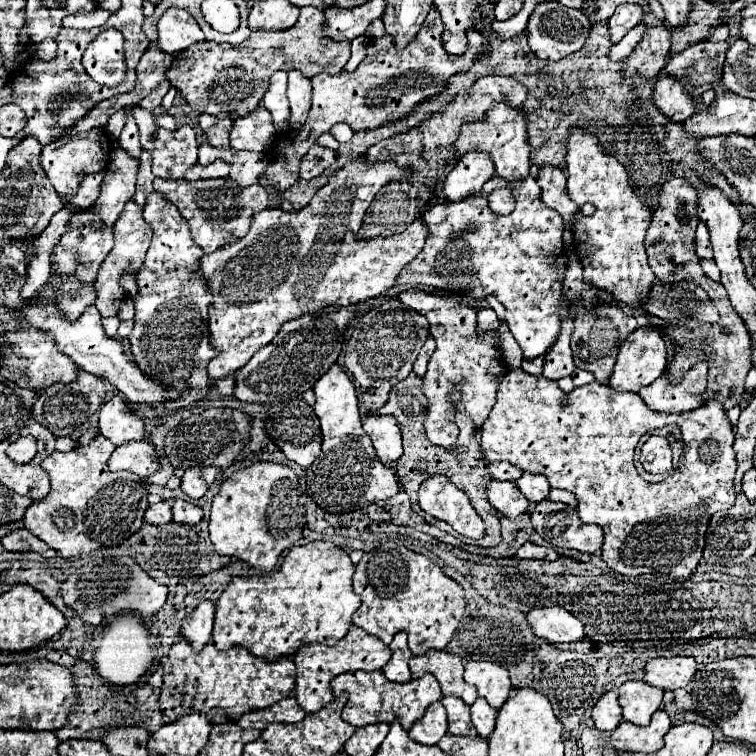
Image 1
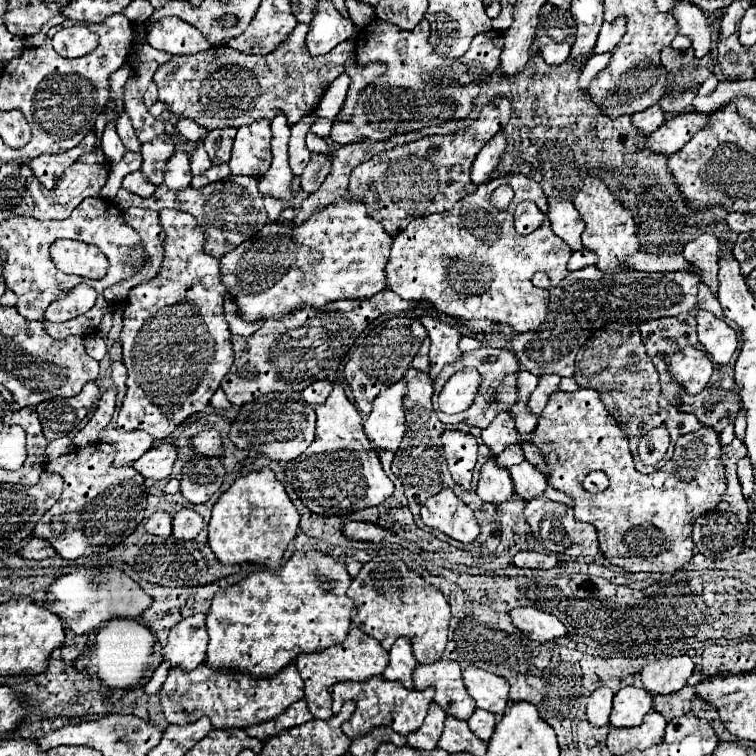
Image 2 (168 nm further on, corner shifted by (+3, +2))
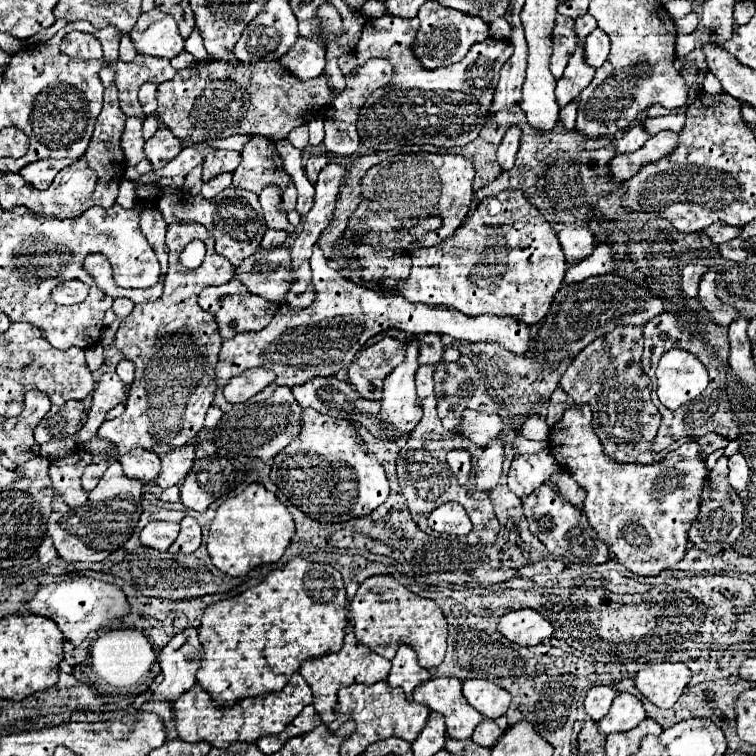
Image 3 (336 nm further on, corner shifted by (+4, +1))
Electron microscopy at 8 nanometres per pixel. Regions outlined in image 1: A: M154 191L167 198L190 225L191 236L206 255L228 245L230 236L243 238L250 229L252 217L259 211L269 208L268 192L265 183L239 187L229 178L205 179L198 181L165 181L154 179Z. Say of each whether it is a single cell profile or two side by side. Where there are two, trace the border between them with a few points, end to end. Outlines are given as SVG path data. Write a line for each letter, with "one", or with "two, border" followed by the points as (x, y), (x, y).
A: one

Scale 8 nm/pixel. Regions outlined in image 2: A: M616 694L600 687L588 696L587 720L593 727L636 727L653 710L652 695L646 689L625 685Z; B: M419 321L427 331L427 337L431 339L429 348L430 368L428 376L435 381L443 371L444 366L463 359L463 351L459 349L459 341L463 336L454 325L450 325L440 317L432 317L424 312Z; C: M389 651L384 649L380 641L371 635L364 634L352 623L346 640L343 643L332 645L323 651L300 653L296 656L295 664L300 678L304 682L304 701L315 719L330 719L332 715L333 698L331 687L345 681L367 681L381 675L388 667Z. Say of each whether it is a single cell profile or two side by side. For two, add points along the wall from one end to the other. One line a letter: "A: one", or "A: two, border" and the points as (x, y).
A: two, border (614, 694), (609, 715), (611, 725)
B: one
C: one

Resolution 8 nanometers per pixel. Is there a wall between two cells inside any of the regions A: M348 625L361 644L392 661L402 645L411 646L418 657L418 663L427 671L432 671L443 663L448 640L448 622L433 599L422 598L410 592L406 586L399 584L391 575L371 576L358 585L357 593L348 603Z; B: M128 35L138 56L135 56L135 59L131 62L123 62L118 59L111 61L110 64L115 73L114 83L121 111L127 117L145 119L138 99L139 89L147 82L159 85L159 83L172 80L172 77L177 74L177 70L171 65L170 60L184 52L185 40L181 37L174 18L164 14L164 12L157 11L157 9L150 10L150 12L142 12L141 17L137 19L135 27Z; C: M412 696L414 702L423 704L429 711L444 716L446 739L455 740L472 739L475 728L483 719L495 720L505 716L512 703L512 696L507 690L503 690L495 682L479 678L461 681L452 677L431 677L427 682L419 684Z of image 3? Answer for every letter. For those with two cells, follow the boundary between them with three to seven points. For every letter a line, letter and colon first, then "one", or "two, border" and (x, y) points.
A: one
B: two, border (138, 55), (151, 55), (166, 58), (169, 61)
C: two, border (462, 681), (461, 692), (464, 699), (484, 718)

